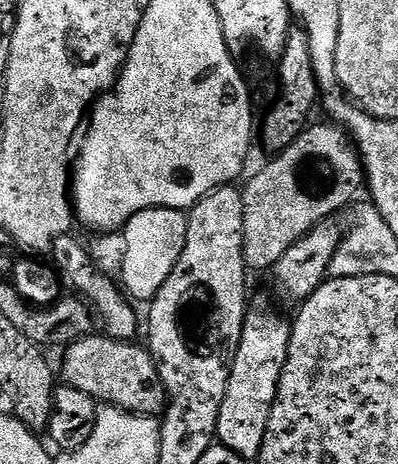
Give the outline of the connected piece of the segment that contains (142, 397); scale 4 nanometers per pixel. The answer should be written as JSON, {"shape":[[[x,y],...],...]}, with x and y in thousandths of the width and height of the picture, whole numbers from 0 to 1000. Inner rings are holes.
{"shape":[[[226,722],[161,754],[163,830],[188,834],[264,877],[402,901],[415,888],[415,828],[394,797],[394,776],[362,741],[296,735],[271,722]]]}

